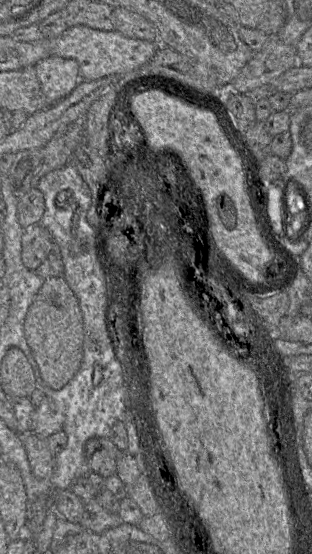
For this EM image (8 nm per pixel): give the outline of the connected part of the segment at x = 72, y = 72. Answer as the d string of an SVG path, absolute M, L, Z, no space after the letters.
M50 56L37 62L34 67L49 105L69 95L80 81L79 65L74 59Z

